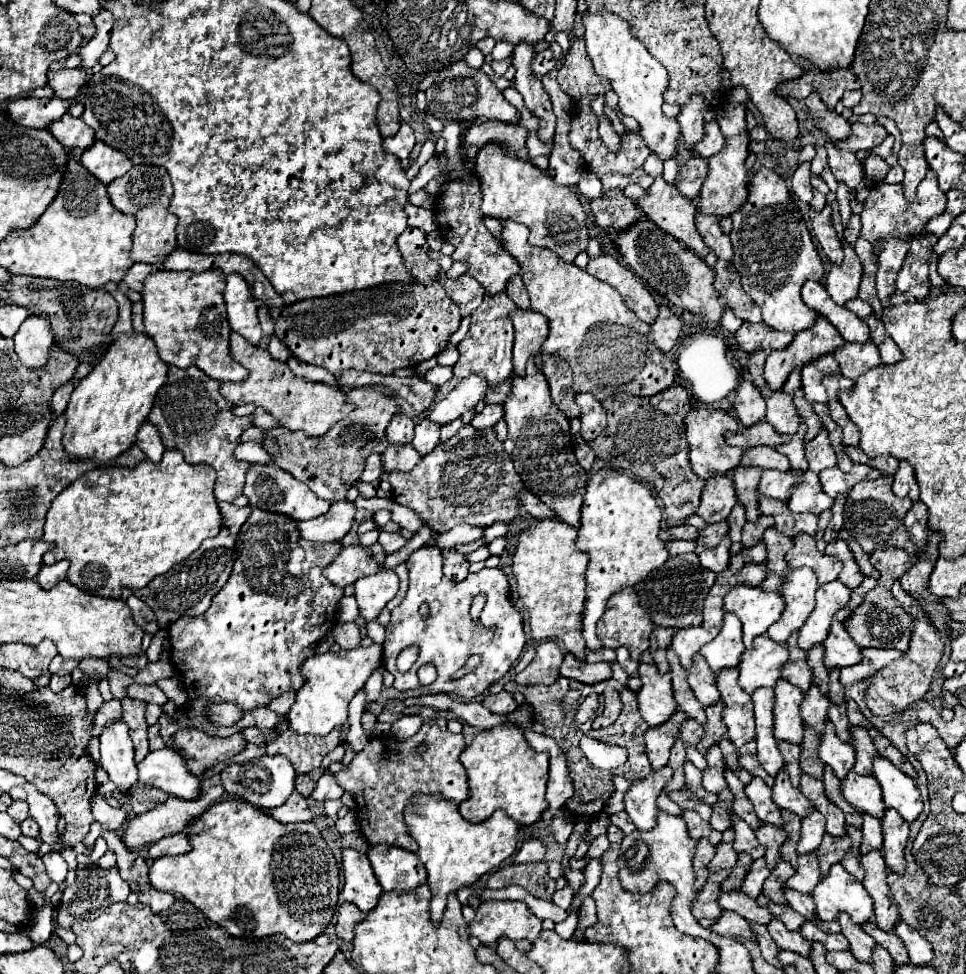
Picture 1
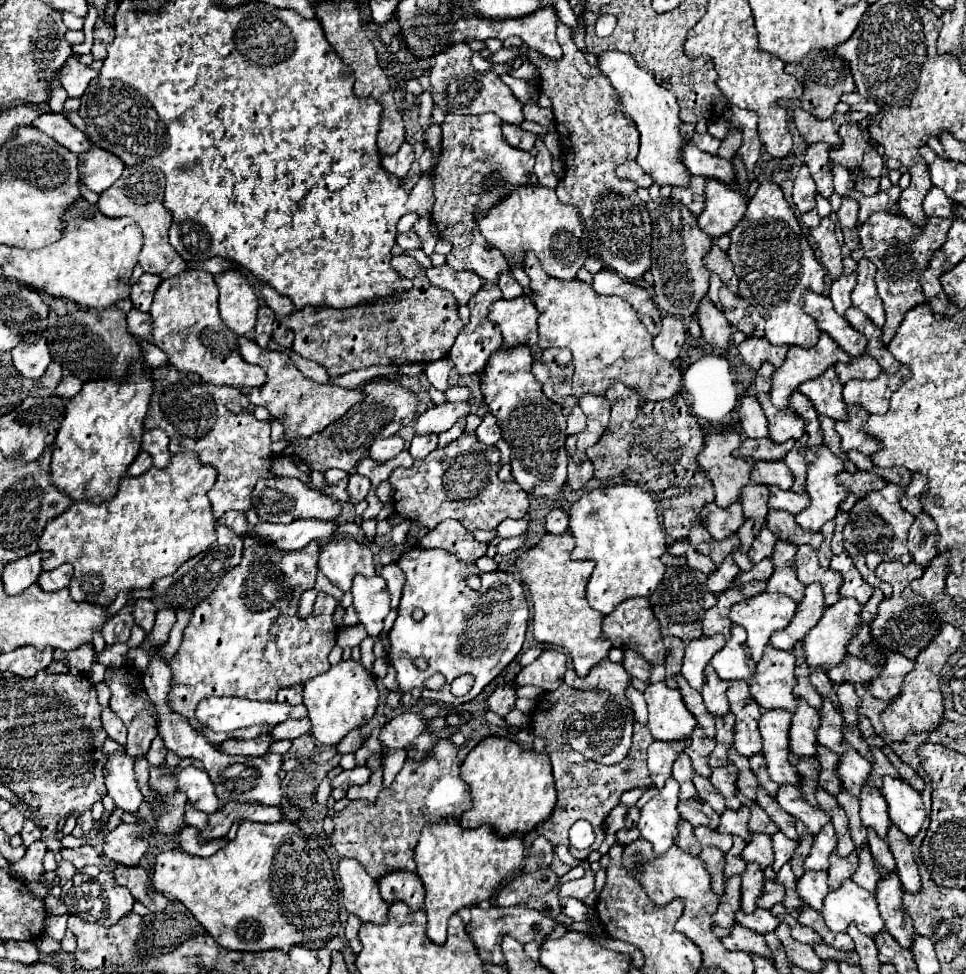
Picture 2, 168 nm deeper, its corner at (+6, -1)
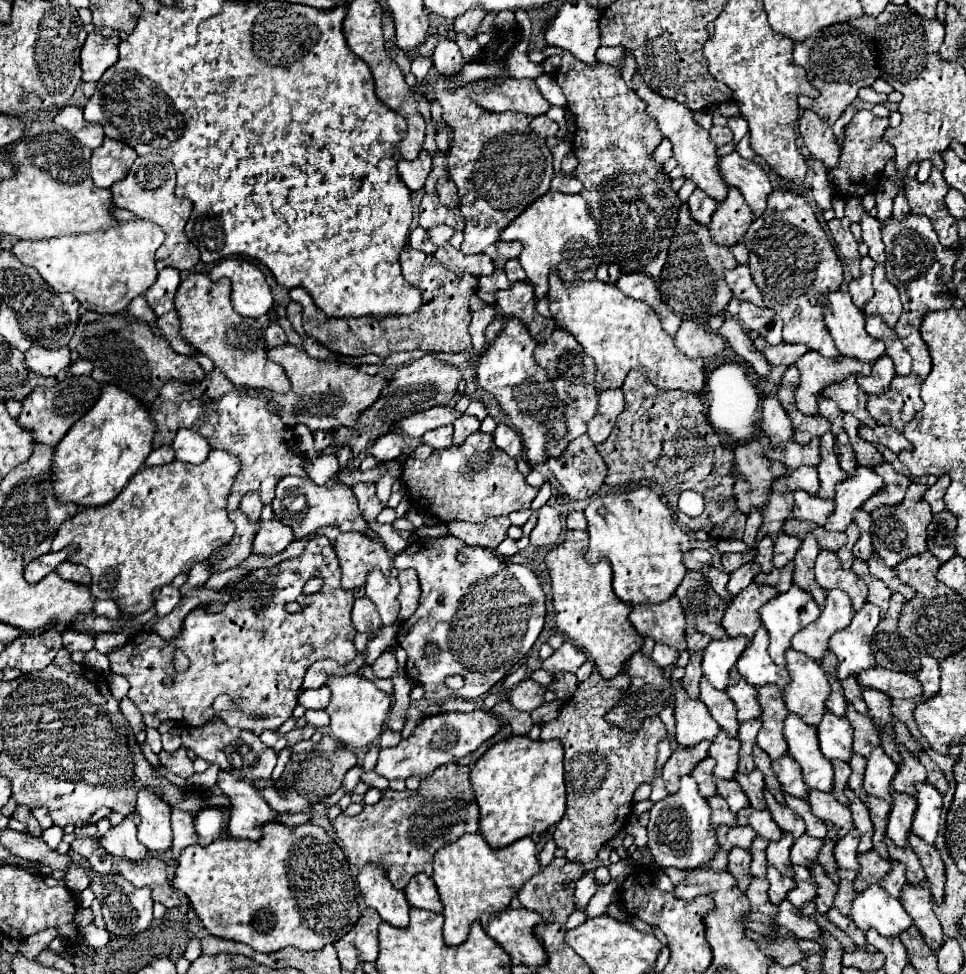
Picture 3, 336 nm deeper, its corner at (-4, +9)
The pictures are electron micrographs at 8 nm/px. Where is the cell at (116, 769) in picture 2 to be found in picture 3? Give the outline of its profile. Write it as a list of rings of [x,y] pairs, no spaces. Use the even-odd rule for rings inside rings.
[[[142,786],[136,798],[136,812],[142,818],[142,824],[138,828],[138,840],[148,850],[168,850],[172,844],[170,806],[156,792]]]

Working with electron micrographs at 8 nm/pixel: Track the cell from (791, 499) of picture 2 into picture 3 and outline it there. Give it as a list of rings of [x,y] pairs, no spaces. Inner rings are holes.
[[[804,490],[794,492],[794,510],[792,516],[800,518],[800,520],[810,520],[816,524],[824,524],[826,522],[826,514],[834,508],[834,502],[830,498],[818,498],[812,494],[804,494]]]

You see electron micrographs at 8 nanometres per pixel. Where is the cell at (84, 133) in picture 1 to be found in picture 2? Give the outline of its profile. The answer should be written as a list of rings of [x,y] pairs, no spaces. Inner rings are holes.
[[[42,114],[32,122],[34,128],[42,130],[44,134],[52,136],[58,144],[62,144],[64,148],[68,148],[74,154],[82,154],[86,150],[90,150],[90,142],[84,136],[84,132],[80,132],[78,128],[74,128],[66,116],[62,114]]]

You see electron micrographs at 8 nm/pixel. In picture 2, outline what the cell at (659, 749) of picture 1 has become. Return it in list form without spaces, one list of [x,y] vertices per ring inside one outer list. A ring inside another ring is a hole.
[[[654,740],[648,748],[648,768],[654,786],[660,790],[664,782],[672,776],[672,764],[676,762],[678,754],[690,746],[690,740],[680,740],[678,744],[662,744]]]

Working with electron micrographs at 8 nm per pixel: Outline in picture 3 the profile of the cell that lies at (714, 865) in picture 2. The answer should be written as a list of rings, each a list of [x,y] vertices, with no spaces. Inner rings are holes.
[[[732,848],[728,852],[728,872],[732,872],[732,876],[738,880],[738,888],[742,892],[746,892],[750,878],[748,876],[748,866],[750,866],[750,852],[744,848]]]

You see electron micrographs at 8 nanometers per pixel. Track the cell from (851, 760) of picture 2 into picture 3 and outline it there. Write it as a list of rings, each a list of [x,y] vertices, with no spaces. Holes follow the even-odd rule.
[[[880,746],[872,750],[872,756],[868,756],[866,774],[864,774],[864,790],[870,796],[884,798],[890,802],[890,780],[896,774],[896,762],[892,762]]]

